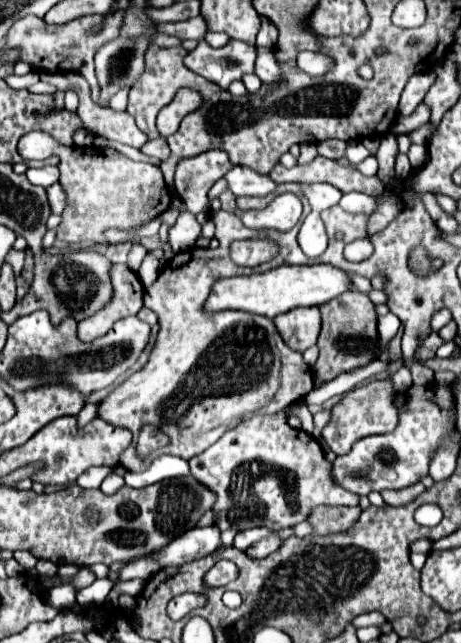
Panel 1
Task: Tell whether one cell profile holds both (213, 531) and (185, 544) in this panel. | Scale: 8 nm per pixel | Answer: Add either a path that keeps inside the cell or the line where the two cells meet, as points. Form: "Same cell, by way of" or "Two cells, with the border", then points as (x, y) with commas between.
Same cell, by way of (197, 534)

